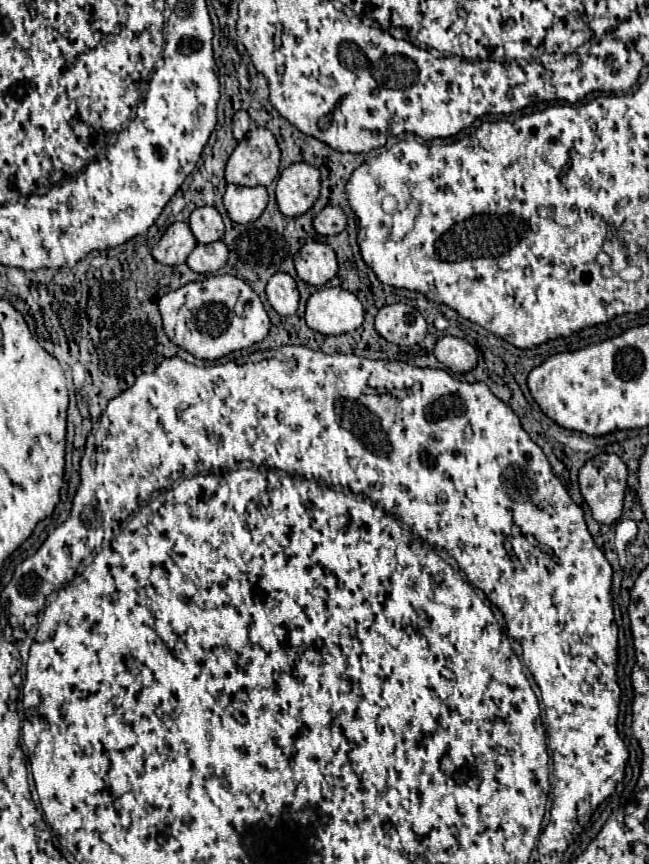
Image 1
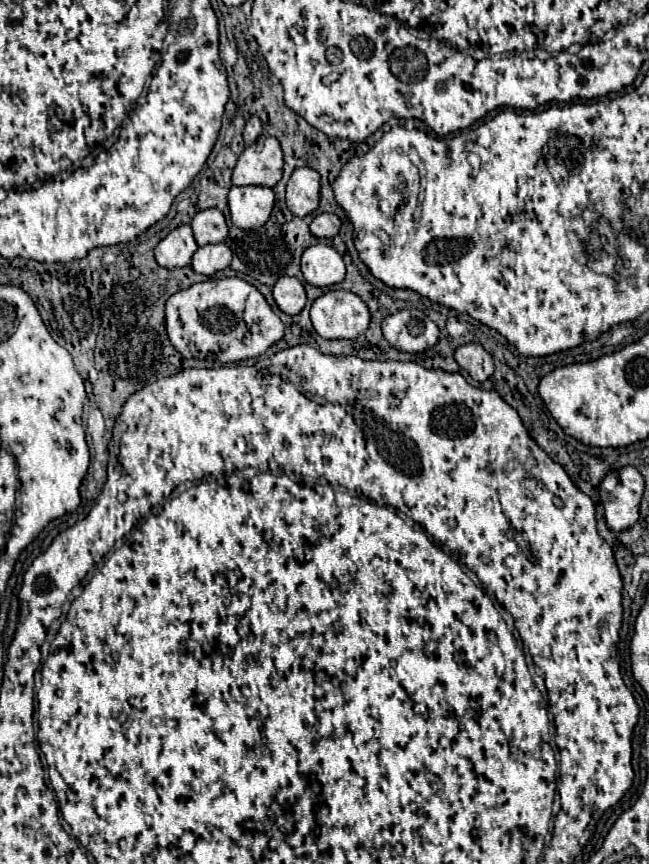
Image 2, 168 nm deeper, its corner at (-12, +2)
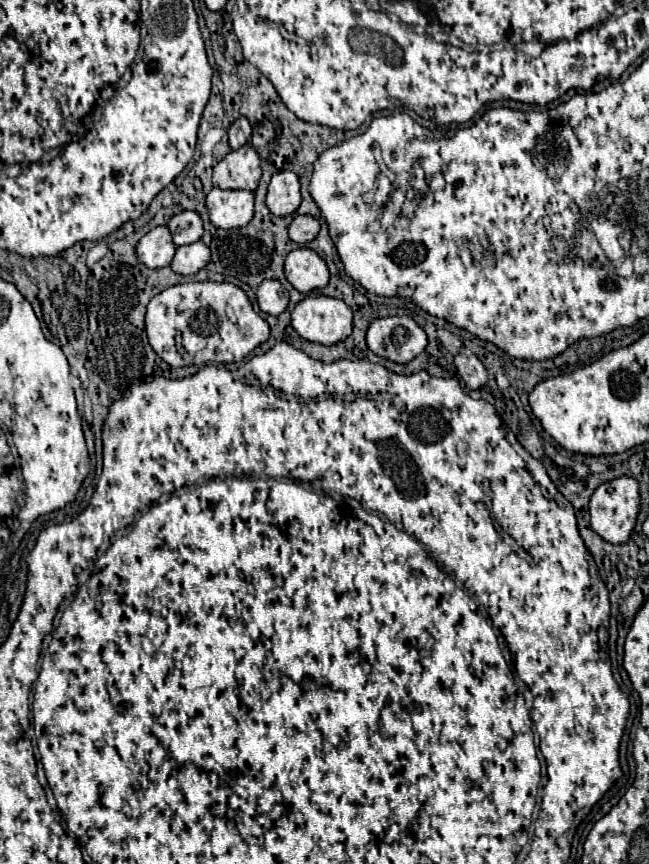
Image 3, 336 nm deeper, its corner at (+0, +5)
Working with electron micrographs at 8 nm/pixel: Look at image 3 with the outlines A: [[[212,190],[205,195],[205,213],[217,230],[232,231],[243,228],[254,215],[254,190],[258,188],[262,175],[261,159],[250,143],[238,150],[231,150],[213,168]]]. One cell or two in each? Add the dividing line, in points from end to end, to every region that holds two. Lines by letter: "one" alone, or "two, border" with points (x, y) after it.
A: two, border (214, 187), (222, 189), (249, 189), (253, 192)

